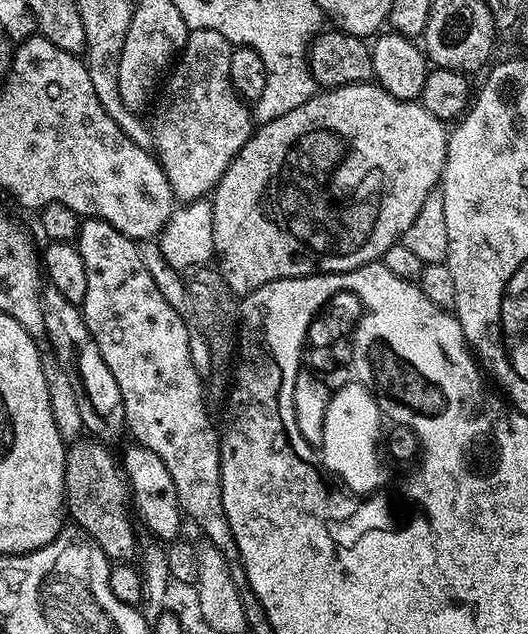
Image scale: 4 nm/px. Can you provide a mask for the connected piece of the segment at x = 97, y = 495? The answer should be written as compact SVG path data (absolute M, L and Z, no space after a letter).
M82 437L66 450L65 485L63 486L65 511L70 518L71 515L75 518L72 519L74 526L84 531L106 553L108 560L131 561L137 555L136 520L129 506L127 480L116 456L114 459L102 446L106 447L94 438Z

